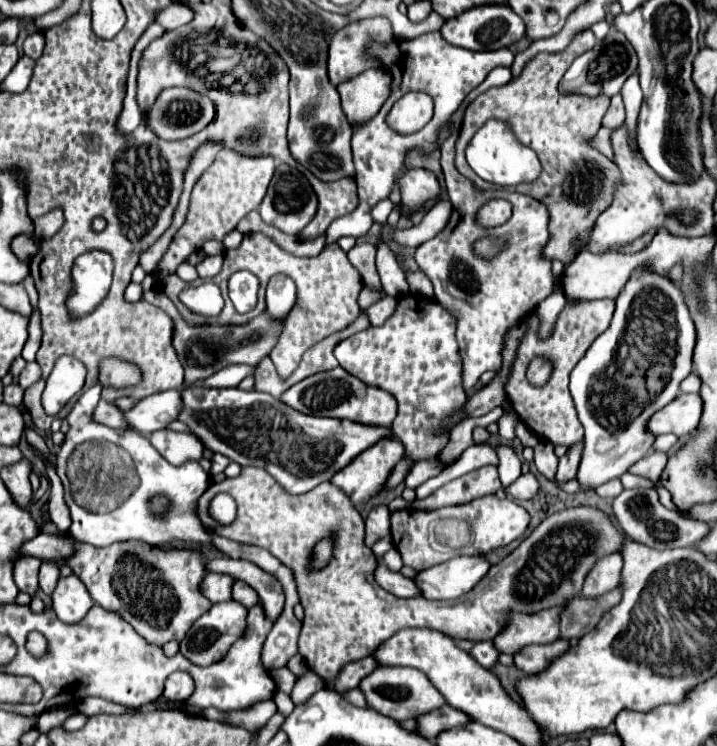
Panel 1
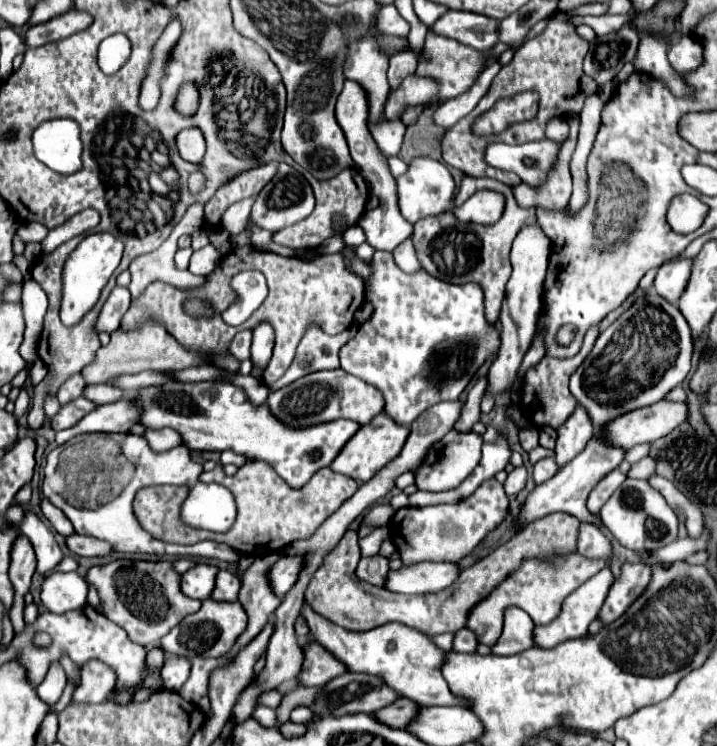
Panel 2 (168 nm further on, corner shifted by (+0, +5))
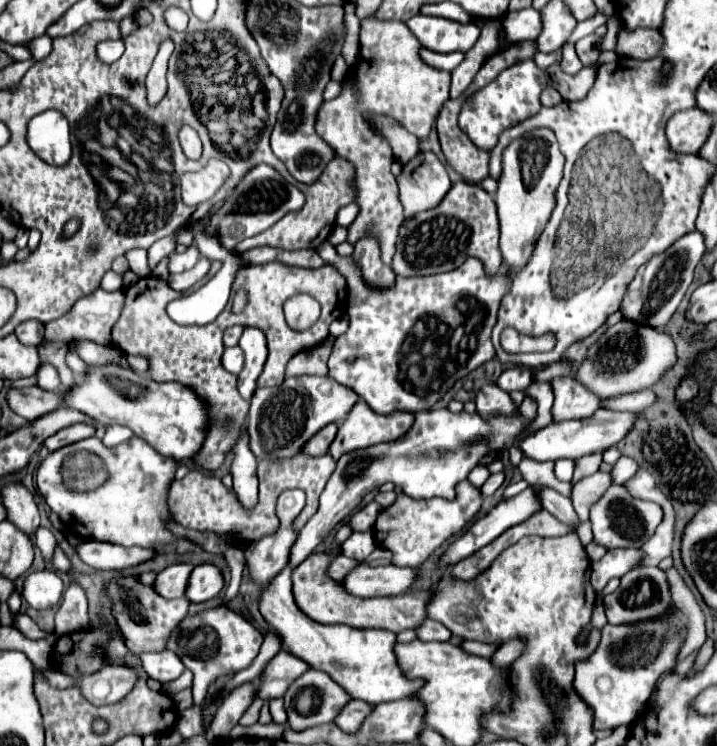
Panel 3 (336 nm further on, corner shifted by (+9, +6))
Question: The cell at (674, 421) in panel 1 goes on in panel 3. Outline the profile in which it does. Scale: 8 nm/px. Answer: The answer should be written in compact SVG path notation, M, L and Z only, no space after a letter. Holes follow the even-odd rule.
M598 408L592 416L582 420L564 420L564 422L552 422L546 428L540 428L526 436L522 442L518 442L518 448L522 454L530 460L546 462L546 460L558 460L558 458L580 458L590 452L604 452L606 448L618 444L628 430L634 426L636 416L632 412L614 412L606 408Z

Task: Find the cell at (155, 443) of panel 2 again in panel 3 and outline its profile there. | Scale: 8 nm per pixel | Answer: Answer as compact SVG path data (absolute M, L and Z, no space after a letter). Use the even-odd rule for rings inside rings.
M108 426L106 434L102 436L102 444L104 446L116 446L120 442L126 442L134 436L134 432L130 432L130 428L126 426Z

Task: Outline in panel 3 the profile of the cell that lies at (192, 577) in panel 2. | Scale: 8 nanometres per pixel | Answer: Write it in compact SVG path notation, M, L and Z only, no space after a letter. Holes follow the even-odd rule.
M172 564L164 568L154 580L154 590L164 598L182 598L192 568L192 564Z

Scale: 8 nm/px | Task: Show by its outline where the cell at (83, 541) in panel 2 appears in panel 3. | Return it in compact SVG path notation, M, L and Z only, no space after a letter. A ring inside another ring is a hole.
M86 540L76 546L80 558L98 570L124 570L130 566L138 566L142 562L148 562L156 556L156 550L148 548L124 548L110 542L98 542L98 540Z

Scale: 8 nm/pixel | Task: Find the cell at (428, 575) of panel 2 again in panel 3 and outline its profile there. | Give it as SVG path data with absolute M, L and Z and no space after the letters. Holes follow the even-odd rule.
M358 564L358 568L344 576L342 588L344 592L358 598L398 596L410 588L414 578L414 568L398 568L394 564L372 568L368 564Z

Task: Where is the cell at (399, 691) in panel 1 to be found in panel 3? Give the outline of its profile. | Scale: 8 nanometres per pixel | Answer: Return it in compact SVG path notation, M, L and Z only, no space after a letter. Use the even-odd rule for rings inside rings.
M308 670L298 680L294 680L294 684L290 684L290 688L284 694L284 708L288 712L288 726L292 730L304 730L304 728L332 722L336 718L336 714L340 712L342 704L346 704L346 700L350 702L350 696L342 690L340 684L334 684L334 680L330 680L330 676L326 676L326 672Z

